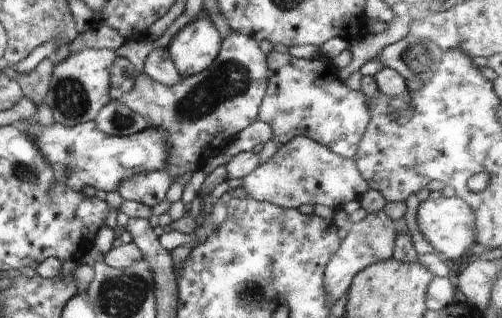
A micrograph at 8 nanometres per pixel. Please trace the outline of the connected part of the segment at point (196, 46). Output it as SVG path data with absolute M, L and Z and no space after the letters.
M198 16L175 34L167 50L181 77L189 78L211 65L218 57L222 42L214 22Z

